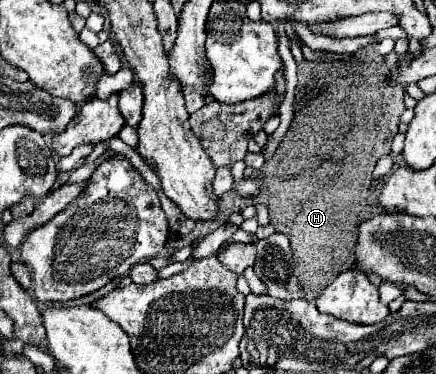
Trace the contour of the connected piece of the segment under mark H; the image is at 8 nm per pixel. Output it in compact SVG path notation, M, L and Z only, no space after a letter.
M362 48L358 54L352 54L350 60L340 58L340 64L346 68L346 74L338 76L338 82L332 84L334 88L328 88L324 94L312 98L294 112L286 138L278 144L272 160L256 172L256 176L264 178L262 194L256 200L268 208L272 226L290 240L296 262L294 270L308 302L314 302L324 286L330 284L342 270L354 266L360 222L384 212L376 206L376 196L370 192L372 170L378 158L390 154L390 142L398 134L400 116L406 110L404 86L388 82L392 68L386 66L384 56L374 48Z

